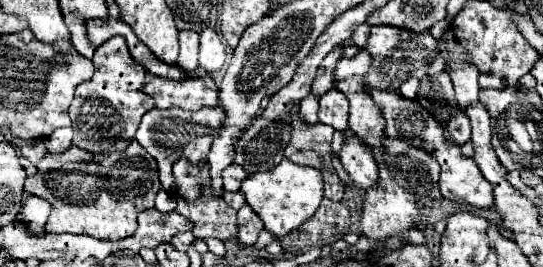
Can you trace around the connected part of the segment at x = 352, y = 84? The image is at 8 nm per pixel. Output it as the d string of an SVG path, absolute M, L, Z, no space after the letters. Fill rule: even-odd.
M343 79L337 81L333 87L337 87L349 97L349 129L353 129L355 135L365 139L367 145L381 149L381 139L385 137L385 123L381 119L379 107L363 89L365 79Z

